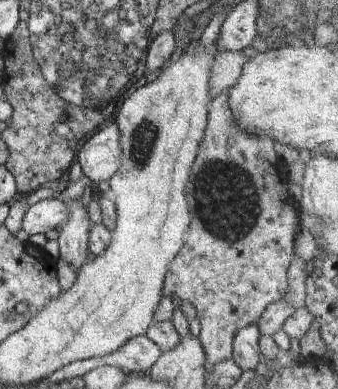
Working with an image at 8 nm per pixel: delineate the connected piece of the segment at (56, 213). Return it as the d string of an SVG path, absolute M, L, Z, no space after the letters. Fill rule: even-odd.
M57 197L41 200L27 210L22 228L29 235L45 235L53 229L60 230L68 222L69 216L68 205Z

